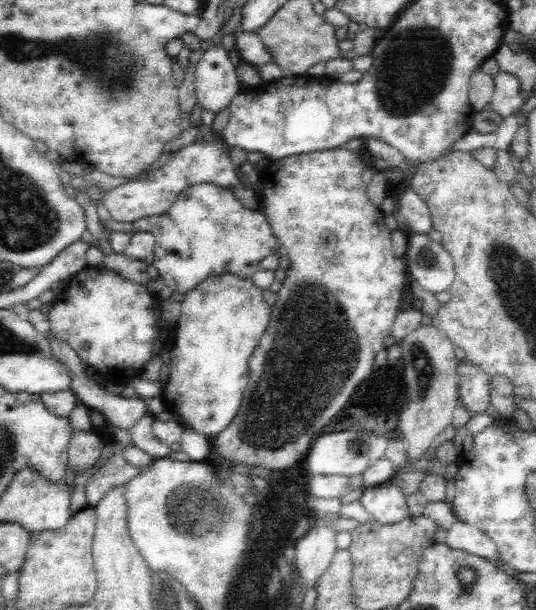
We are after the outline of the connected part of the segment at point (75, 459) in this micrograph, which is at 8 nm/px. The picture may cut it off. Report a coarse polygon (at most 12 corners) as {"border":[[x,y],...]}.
{"border":[[74,431],[68,443],[74,476],[99,462],[96,431]]}

